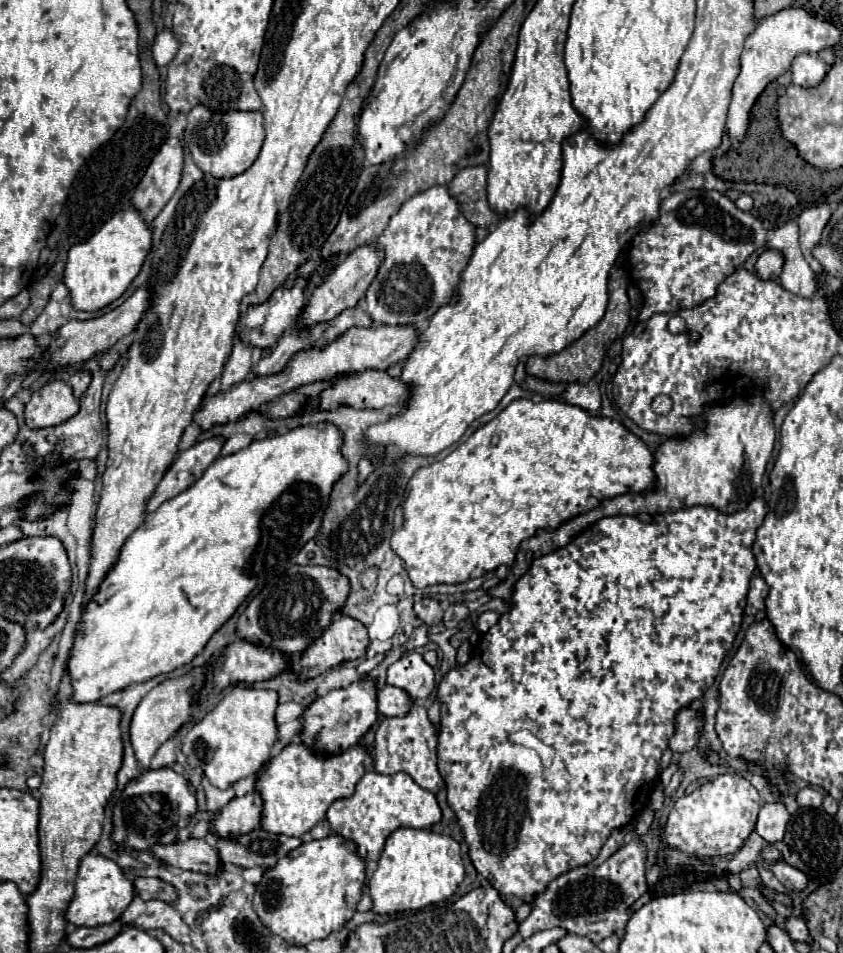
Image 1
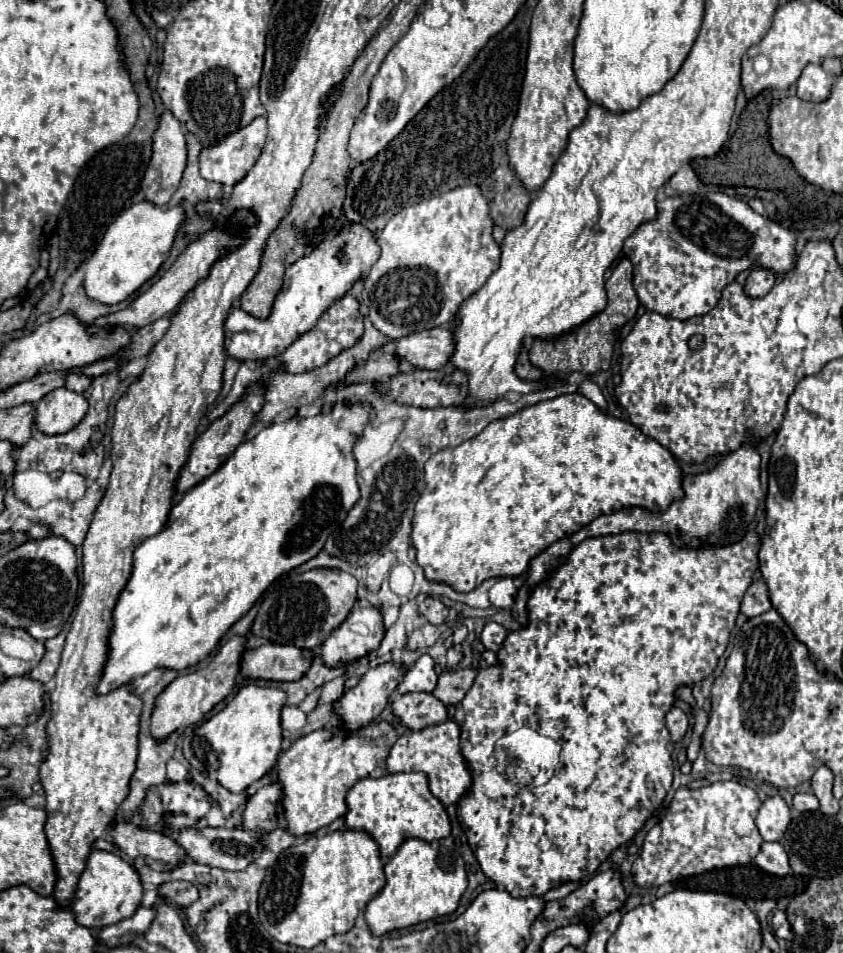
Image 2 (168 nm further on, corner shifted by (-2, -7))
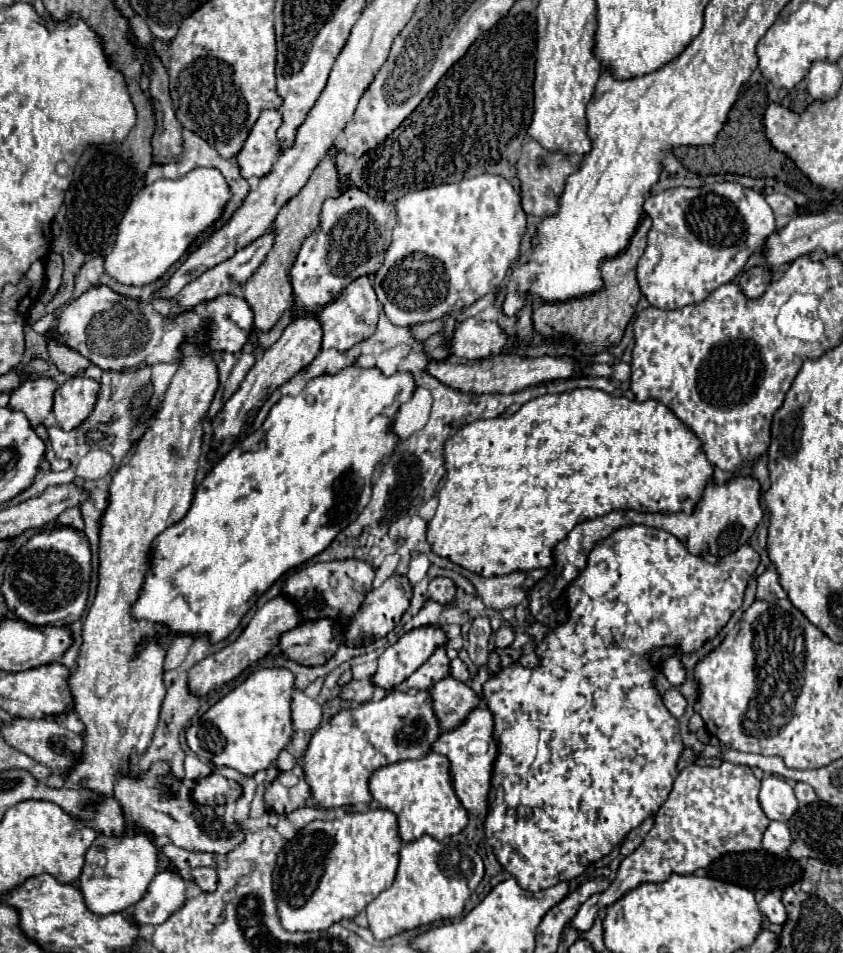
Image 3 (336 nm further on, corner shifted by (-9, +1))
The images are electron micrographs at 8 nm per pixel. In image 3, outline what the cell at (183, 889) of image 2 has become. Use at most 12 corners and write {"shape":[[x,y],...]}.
{"shape":[[196,867],[192,881],[202,891],[216,891],[218,877],[212,867]]}

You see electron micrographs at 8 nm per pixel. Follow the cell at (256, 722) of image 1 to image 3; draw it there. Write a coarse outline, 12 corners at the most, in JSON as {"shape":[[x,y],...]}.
{"shape":[[252,673],[186,731],[214,767],[268,769],[292,739],[294,675]]}

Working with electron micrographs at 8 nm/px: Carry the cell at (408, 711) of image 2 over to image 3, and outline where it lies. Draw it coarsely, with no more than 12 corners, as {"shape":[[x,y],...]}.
{"shape":[[454,677],[430,693],[444,733],[456,729],[480,703],[470,685]]}

